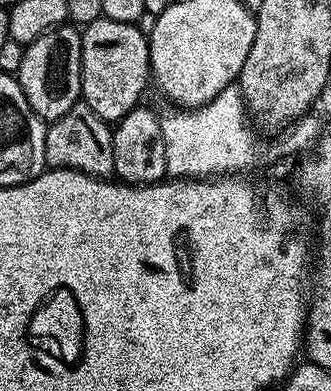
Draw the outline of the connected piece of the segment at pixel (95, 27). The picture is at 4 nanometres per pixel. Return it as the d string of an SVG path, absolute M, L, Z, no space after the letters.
M103 16L81 29L81 101L89 106L99 118L114 123L124 117L129 110L144 100L143 92L151 75L151 47L148 34L140 31L138 24L118 21Z

